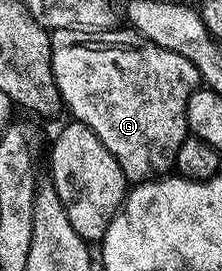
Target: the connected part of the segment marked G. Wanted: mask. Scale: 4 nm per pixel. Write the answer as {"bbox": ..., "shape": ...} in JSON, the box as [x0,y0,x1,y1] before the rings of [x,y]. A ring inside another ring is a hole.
{"bbox":[51,28,201,183],"shape":[[[120,28],[51,30],[52,70],[54,71],[54,79],[58,83],[60,100],[66,106],[67,112],[69,109],[72,112],[71,116],[75,120],[84,122],[90,127],[90,131],[94,131],[94,135],[98,135],[98,139],[102,139],[106,151],[110,151],[110,155],[114,155],[114,159],[118,159],[118,163],[122,167],[124,174],[128,176],[129,182],[143,183],[167,174],[175,166],[178,147],[182,147],[182,143],[190,136],[187,123],[187,101],[201,84],[200,73],[194,67],[194,63],[190,63],[190,59],[186,59],[174,51],[166,51],[166,47],[158,47],[158,43],[146,39],[141,33],[135,32],[131,28]]]}

